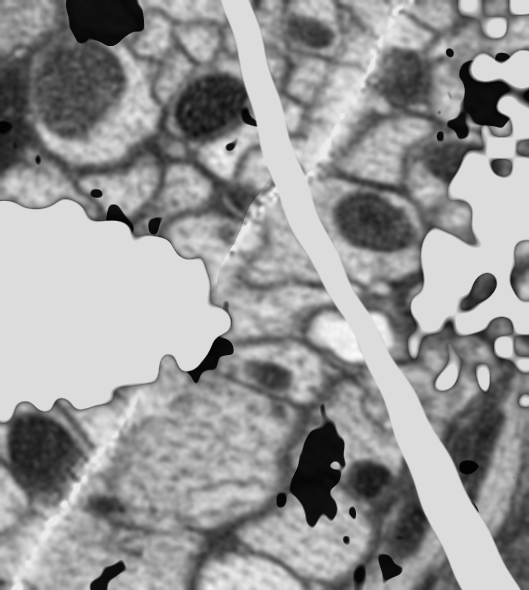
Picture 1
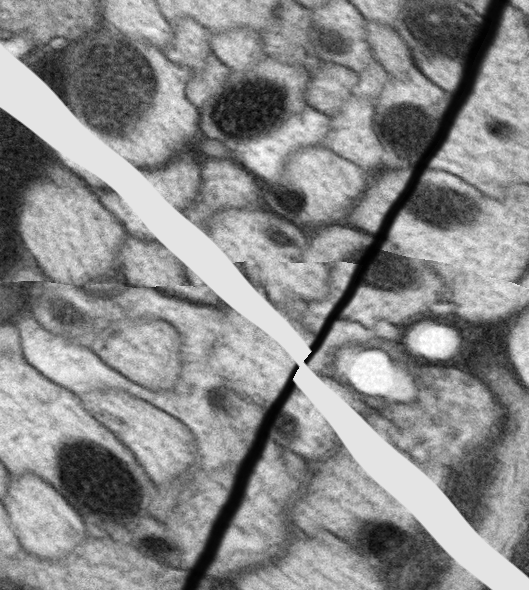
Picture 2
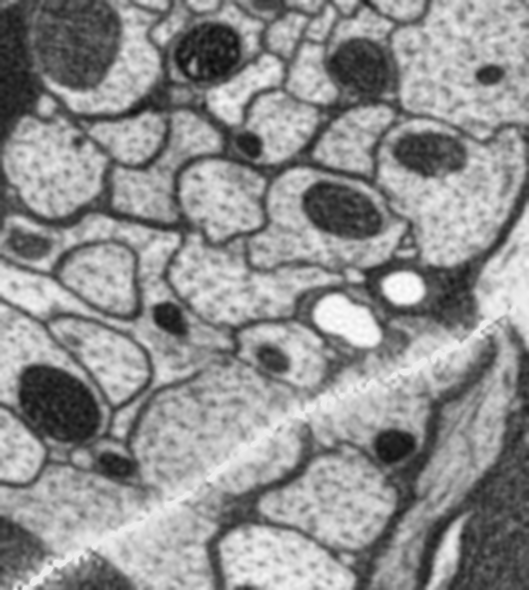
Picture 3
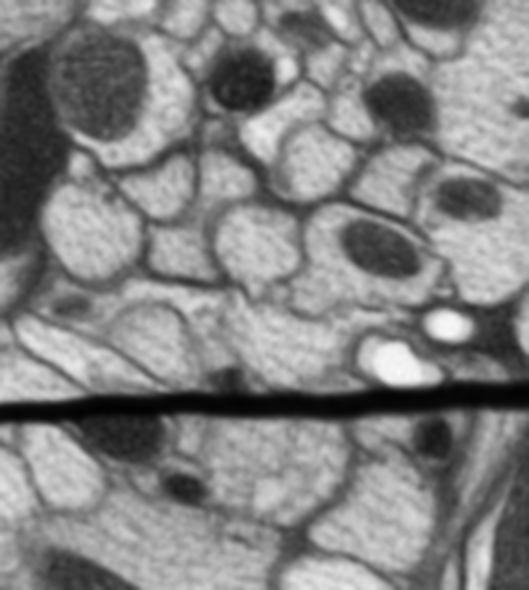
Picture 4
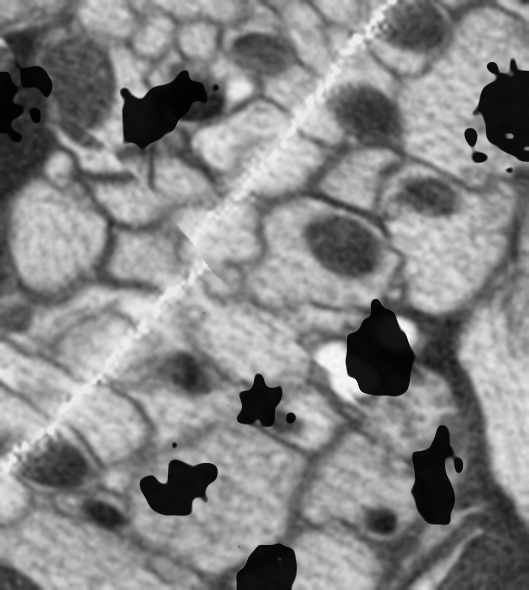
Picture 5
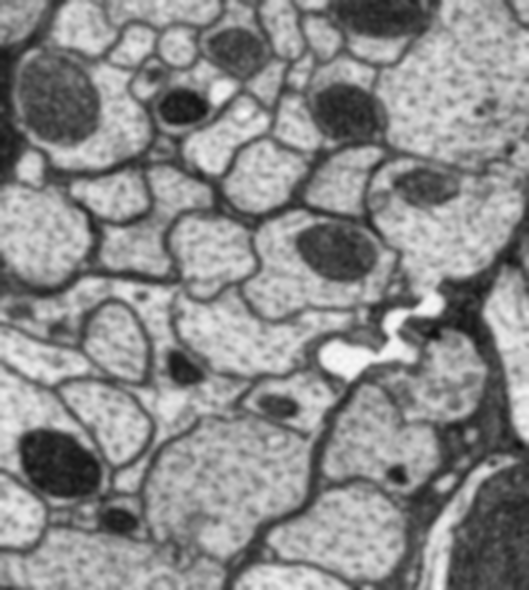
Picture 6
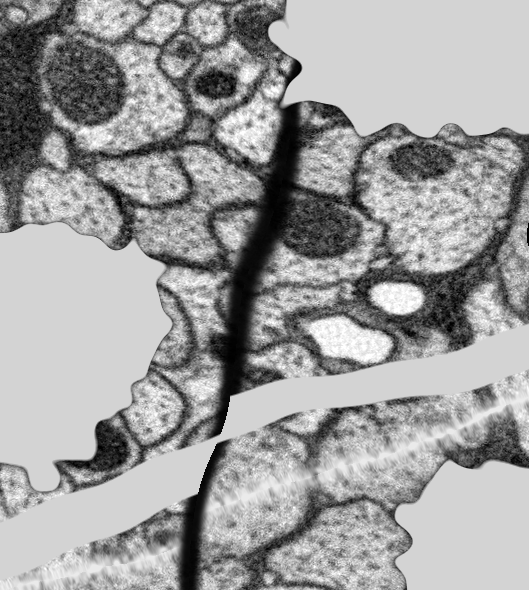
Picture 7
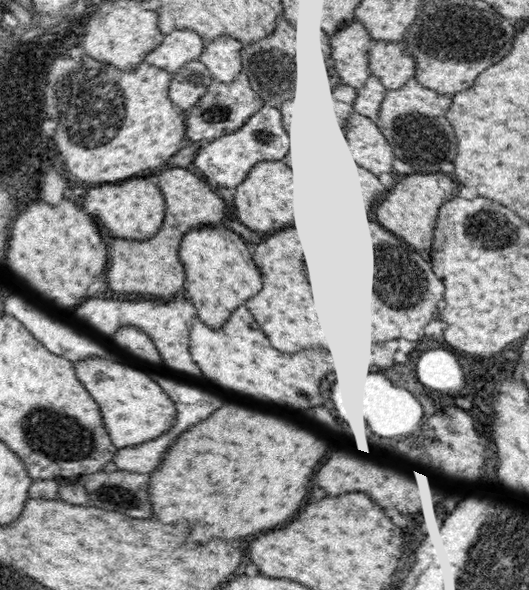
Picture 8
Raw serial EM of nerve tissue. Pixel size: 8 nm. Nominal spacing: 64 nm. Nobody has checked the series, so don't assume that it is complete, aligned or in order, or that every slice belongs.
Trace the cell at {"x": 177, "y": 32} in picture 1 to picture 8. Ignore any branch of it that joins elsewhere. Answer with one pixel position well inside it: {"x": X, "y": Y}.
{"x": 221, "y": 58}

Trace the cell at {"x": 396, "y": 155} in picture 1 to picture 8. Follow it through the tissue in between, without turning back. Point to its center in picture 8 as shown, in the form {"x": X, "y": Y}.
{"x": 410, "y": 211}

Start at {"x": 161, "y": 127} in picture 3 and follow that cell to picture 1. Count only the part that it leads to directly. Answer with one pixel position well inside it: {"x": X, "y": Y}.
{"x": 124, "y": 191}

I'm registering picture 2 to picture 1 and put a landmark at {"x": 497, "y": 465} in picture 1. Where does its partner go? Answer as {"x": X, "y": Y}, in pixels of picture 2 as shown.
{"x": 497, "y": 514}

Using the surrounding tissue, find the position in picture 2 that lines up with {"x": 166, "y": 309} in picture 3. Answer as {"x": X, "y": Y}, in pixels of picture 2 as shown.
{"x": 220, "y": 392}

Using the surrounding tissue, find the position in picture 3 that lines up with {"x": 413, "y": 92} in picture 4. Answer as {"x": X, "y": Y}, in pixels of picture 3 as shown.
{"x": 379, "y": 59}

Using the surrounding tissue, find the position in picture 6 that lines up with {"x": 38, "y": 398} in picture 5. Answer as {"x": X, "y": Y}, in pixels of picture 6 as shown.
{"x": 55, "y": 382}

